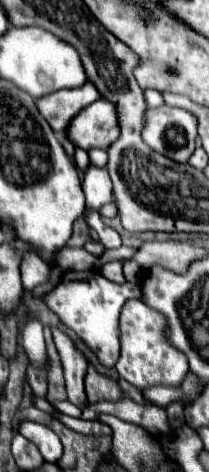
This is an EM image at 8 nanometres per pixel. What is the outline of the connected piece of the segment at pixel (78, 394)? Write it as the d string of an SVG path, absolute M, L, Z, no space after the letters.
M53 327L51 331L53 331L53 339L55 339L55 345L57 345L61 363L63 363L67 398L72 404L85 407L87 397L84 377L87 371L87 359L61 329Z

